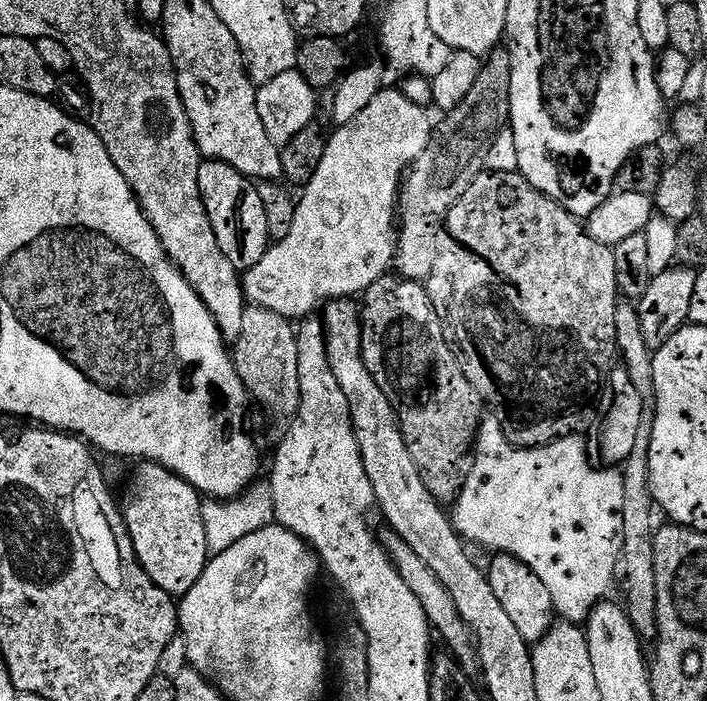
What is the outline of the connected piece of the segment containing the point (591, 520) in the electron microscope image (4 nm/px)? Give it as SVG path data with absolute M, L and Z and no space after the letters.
M491 412L485 413L481 419L480 429L477 432L477 442L474 446L474 455L470 474L467 476L466 486L460 491L459 498L452 506L450 519L461 537L469 543L476 542L480 546L490 549L490 552L517 557L523 564L530 566L532 573L536 574L550 590L553 609L567 623L585 623L593 609L601 603L617 575L617 562L620 561L622 542L622 509L625 498L624 477L621 471L614 468L594 468L590 462L588 452L585 448L586 439L583 435L567 436L538 448L516 448L501 430L501 423L496 415Z

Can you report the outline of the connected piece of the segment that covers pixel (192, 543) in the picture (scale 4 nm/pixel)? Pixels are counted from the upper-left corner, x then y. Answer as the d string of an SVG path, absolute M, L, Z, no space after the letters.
M140 462L122 496L122 511L138 562L150 578L172 597L179 598L202 578L210 553L202 526L202 496L190 482L166 466Z

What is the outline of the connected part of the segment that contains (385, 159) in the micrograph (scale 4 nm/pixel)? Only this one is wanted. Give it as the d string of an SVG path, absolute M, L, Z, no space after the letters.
M391 86L385 87L372 101L370 106L366 106L366 110L362 110L362 114L358 114L358 118L354 118L350 122L339 125L335 130L336 133L327 137L325 146L325 156L322 158L321 165L318 166L317 173L310 182L302 188L304 197L298 200L296 205L296 213L294 214L294 224L290 229L290 234L286 238L282 238L280 243L273 243L267 254L262 258L262 262L258 262L258 266L247 269L243 273L242 283L244 285L244 295L249 305L273 310L280 317L286 317L291 321L305 319L316 308L319 309L329 300L356 298L367 292L368 287L374 282L378 282L378 278L389 275L390 269L393 267L396 259L396 238L398 235L398 197L402 187L402 181L412 163L416 161L422 154L422 150L426 150L426 146L432 137L432 129L434 120L427 116L426 108L422 105L416 105L410 98L404 96L403 92L394 89Z

